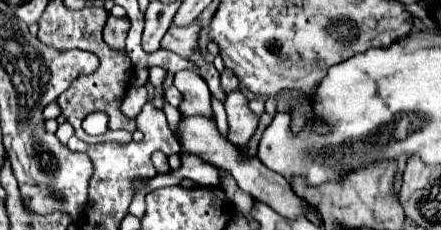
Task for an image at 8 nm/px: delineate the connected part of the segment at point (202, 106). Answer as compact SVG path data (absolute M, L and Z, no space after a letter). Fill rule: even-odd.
M181 70L175 74L175 82L173 82L181 94L183 94L183 102L179 104L181 114L207 114L213 116L211 110L211 100L209 100L209 88L205 84L205 80L191 72L191 70Z

